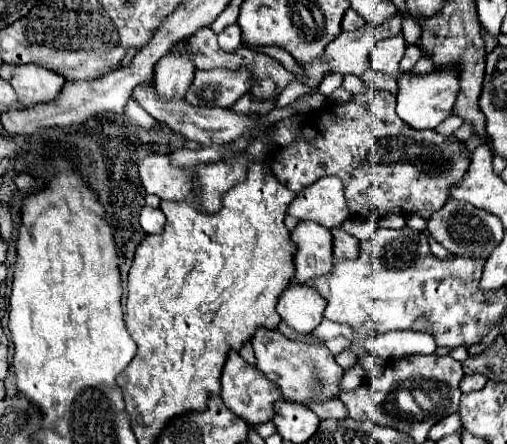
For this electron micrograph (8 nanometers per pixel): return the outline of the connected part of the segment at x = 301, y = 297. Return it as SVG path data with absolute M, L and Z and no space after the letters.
M294 280L280 294L276 310L280 318L298 334L310 334L324 318L326 300L310 286L296 284Z

